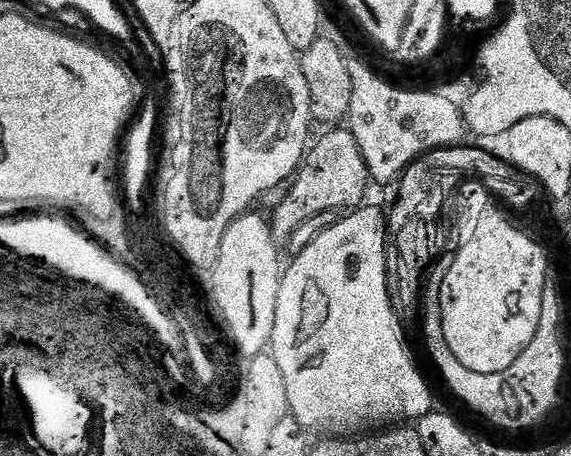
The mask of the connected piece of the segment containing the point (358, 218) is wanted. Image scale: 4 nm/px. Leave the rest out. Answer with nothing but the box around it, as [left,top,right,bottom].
[271,208,434,435]

